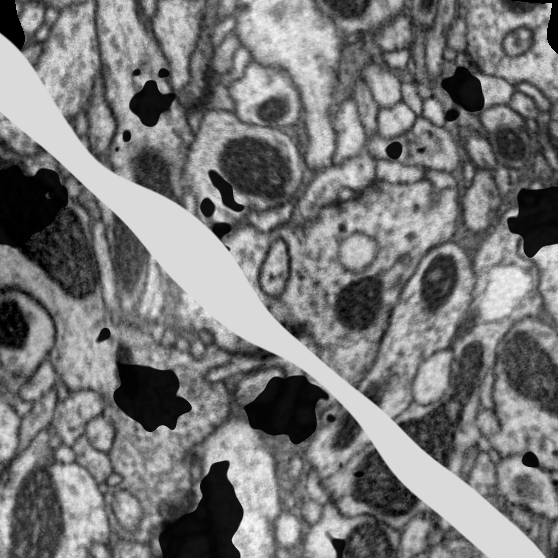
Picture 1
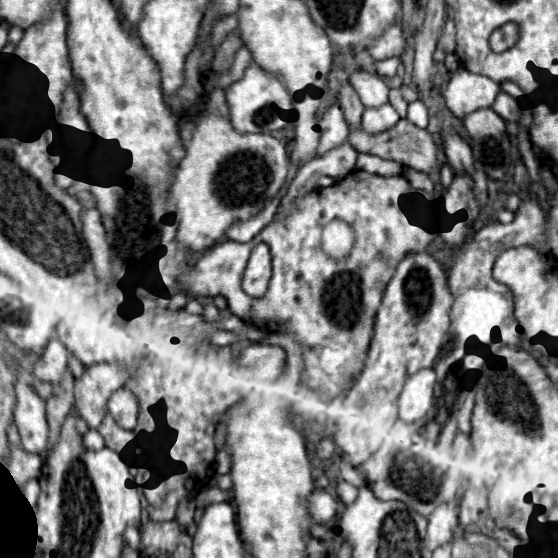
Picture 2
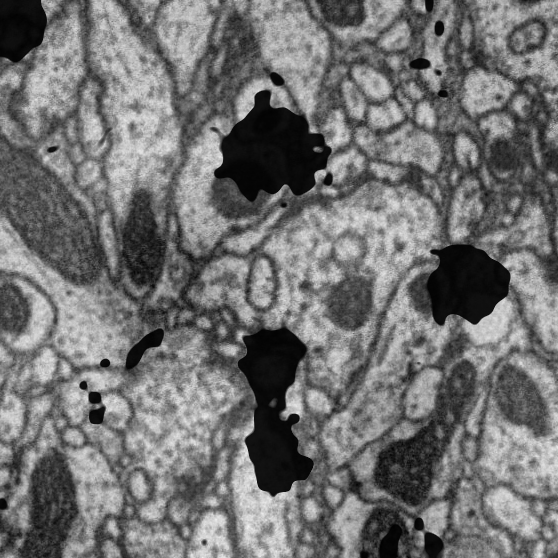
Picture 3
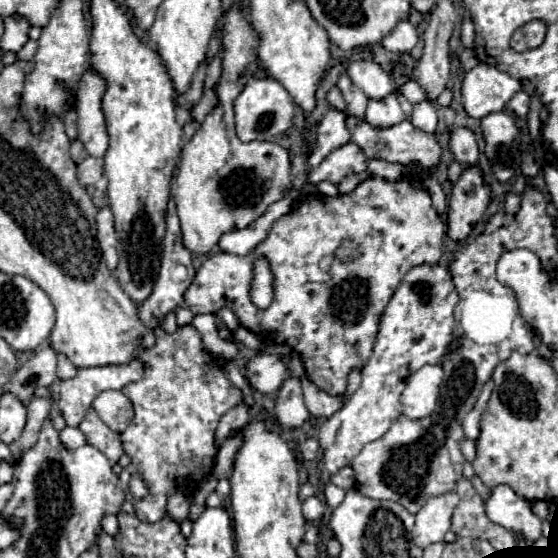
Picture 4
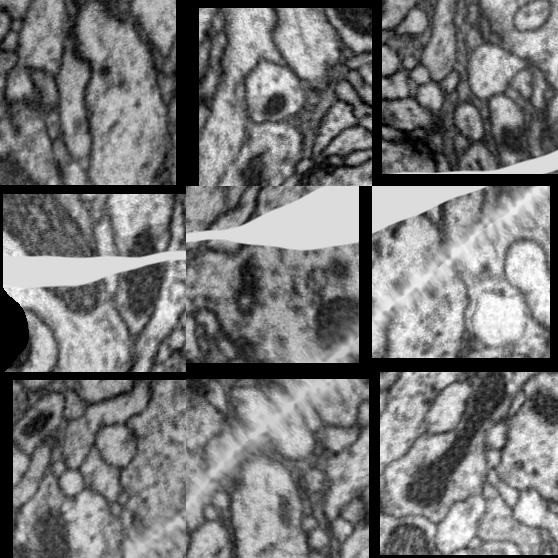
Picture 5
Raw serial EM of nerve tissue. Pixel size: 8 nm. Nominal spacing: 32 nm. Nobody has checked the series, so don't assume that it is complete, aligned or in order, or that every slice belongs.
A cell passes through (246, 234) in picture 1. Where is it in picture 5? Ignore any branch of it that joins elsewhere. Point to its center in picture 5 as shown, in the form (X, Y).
(314, 337)

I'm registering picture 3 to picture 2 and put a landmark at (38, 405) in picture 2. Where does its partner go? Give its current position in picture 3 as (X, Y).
(21, 403)

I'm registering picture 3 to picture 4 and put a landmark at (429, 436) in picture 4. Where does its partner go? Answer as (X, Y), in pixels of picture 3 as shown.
(429, 436)

